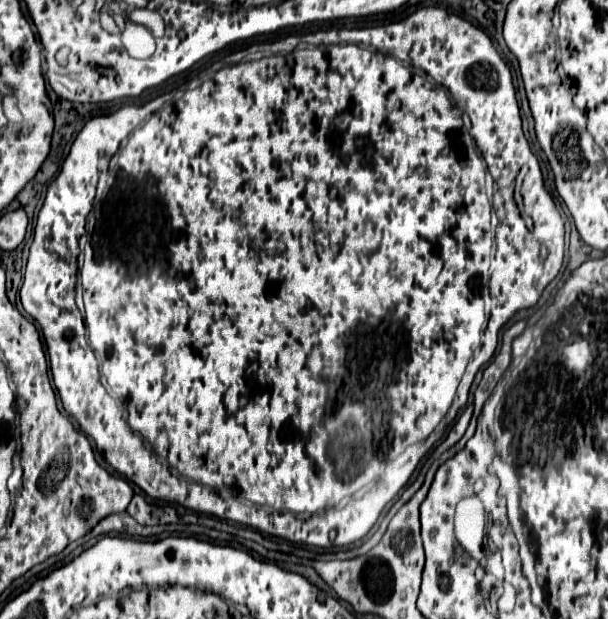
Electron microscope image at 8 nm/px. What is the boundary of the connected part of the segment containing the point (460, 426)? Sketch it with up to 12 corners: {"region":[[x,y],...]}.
{"region":[[467,407],[459,419],[455,421],[453,431],[457,437],[463,433],[469,427],[473,407]]}

